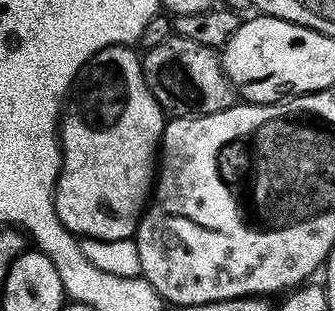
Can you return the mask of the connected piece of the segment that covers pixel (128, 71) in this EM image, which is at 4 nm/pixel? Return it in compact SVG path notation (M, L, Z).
M112 46L96 52L87 65L81 69L75 78L73 85L75 100L79 104L68 103L62 109L59 122L59 146L61 149L61 163L59 165L59 180L55 184L55 209L57 218L67 228L67 231L79 238L89 240L129 240L139 230L139 222L143 218L144 211L149 203L149 197L153 192L153 185L157 175L157 153L161 148L163 138L163 125L165 113L163 107L153 98L153 94L147 89L145 74L143 73L143 61L140 53L131 46Z

